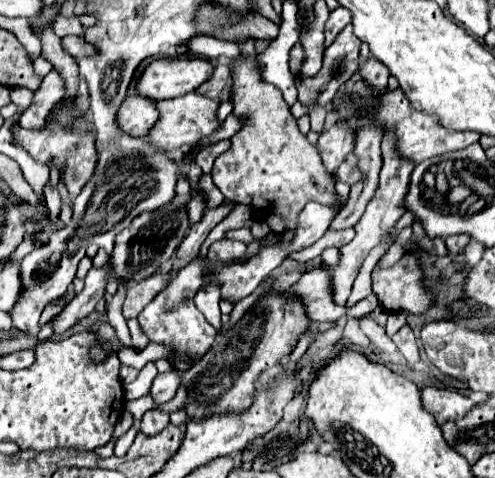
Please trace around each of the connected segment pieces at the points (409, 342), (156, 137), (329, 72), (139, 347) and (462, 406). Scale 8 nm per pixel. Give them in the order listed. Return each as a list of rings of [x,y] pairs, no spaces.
[[[408,325],[402,327],[396,335],[392,335],[392,341],[394,341],[394,345],[398,347],[398,351],[408,359],[410,365],[414,365],[414,363],[420,361],[416,337],[414,337],[414,333],[412,333],[412,329],[410,329]]]
[[[192,91],[184,97],[176,97],[176,99],[164,99],[158,103],[158,107],[160,107],[160,123],[156,127],[152,127],[148,139],[156,147],[162,147],[162,151],[172,151],[182,145],[196,145],[200,139],[208,137],[220,125],[216,119],[220,101],[214,101],[196,91]]]
[[[352,25],[344,27],[344,31],[336,37],[336,41],[324,51],[324,63],[322,63],[322,69],[314,75],[314,77],[304,77],[304,83],[302,83],[302,75],[296,77],[296,89],[298,89],[298,101],[302,105],[306,105],[308,109],[312,105],[318,105],[318,107],[330,107],[334,97],[336,97],[336,91],[358,71],[358,53],[360,53],[360,41],[352,35]]]
[[[136,318],[129,319],[127,321],[127,325],[130,330],[133,345],[134,347],[136,347],[134,351],[139,353],[146,347],[149,340],[148,338],[146,338],[145,334],[142,332]]]
[[[426,387],[422,389],[422,407],[436,417],[438,425],[442,425],[448,419],[462,419],[474,403],[458,391]]]

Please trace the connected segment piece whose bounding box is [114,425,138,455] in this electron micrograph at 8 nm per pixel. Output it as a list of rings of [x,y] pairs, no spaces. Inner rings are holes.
[[[132,425],[132,427],[130,427],[130,429],[128,429],[120,439],[118,439],[114,453],[116,453],[116,455],[124,455],[124,451],[128,451],[128,447],[132,445],[132,441],[134,441],[136,433],[138,433],[138,427],[136,427],[136,425]]]

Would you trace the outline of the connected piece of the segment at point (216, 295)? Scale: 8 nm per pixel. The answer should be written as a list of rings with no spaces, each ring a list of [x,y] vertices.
[[[214,281],[206,283],[206,285],[196,293],[196,297],[194,297],[194,303],[196,303],[198,311],[204,313],[206,321],[208,321],[216,331],[220,331],[220,325],[222,325],[222,321],[220,321],[220,315],[222,315],[222,313],[220,313],[218,301],[220,301],[220,285],[214,283]]]

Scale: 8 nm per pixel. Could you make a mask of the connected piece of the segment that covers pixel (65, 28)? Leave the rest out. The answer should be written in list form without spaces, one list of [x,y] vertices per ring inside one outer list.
[[[58,15],[56,19],[52,19],[51,23],[54,33],[60,39],[66,35],[80,35],[82,33],[82,25],[80,25],[80,19],[76,15]]]

